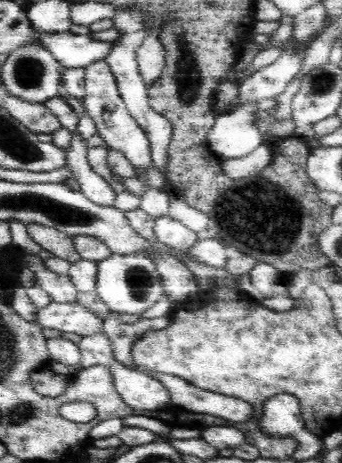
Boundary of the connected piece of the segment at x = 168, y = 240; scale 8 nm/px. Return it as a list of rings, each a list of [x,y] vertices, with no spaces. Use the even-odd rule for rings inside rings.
[[[169,216],[156,218],[153,231],[156,239],[175,249],[190,249],[199,240],[195,231]]]

